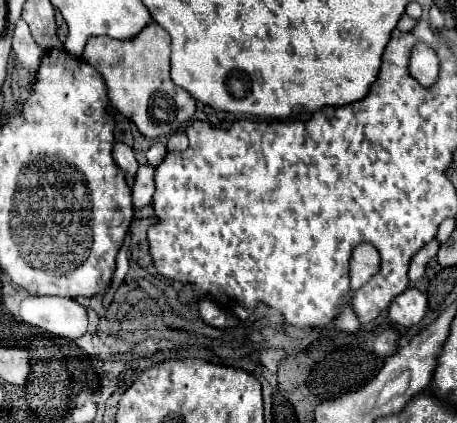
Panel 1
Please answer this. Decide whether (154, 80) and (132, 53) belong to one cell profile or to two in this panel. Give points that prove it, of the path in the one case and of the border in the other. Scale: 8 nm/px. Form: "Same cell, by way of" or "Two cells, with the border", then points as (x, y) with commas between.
Same cell, by way of (148, 64)

